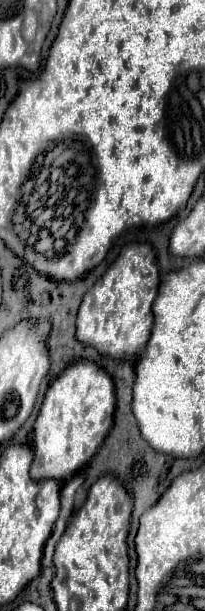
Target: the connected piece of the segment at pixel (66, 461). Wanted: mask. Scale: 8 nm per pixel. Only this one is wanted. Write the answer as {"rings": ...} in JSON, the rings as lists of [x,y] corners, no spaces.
{"rings":[[[79,361],[67,367],[47,389],[41,411],[33,427],[33,469],[35,481],[57,479],[67,481],[83,469],[101,447],[113,425],[115,411],[115,385],[93,361]]]}

